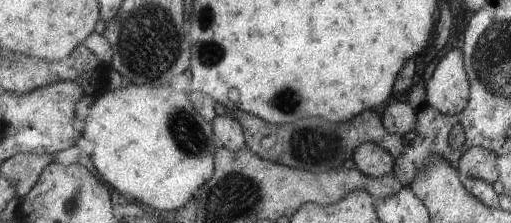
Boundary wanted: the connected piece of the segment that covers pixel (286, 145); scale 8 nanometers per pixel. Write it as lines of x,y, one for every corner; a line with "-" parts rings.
366,110
350,122
331,122
326,118
309,117
287,124
271,124
269,121
248,113
234,111
236,118
243,125
248,147
265,160
284,164
288,167
321,174
330,170
342,169
344,161
354,159
355,152
362,144
374,142
382,149
389,150
395,157
403,151
400,134
391,134
381,125
381,120
374,110

